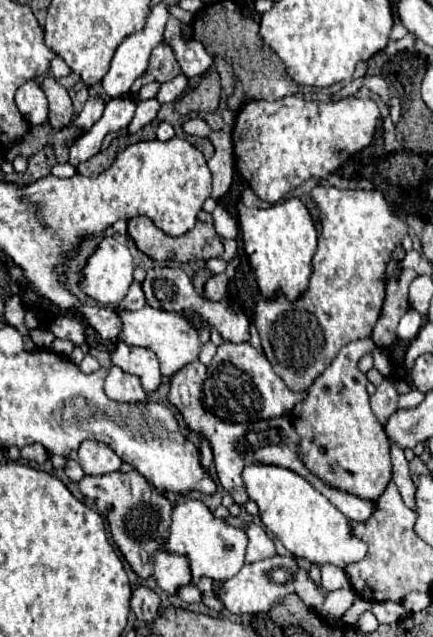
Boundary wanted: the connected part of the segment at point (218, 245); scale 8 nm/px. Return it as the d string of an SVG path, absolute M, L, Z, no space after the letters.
M201 211L197 215L197 223L191 231L179 235L179 237L171 237L171 235L165 235L159 227L155 227L155 223L149 219L149 217L131 217L129 219L129 237L135 241L135 245L151 259L155 261L165 261L165 259L173 259L173 261L181 261L181 263L187 263L187 261L195 261L195 259L211 259L211 257L221 257L223 255L223 241L221 237L217 235L215 227L213 227L213 219L209 213Z

